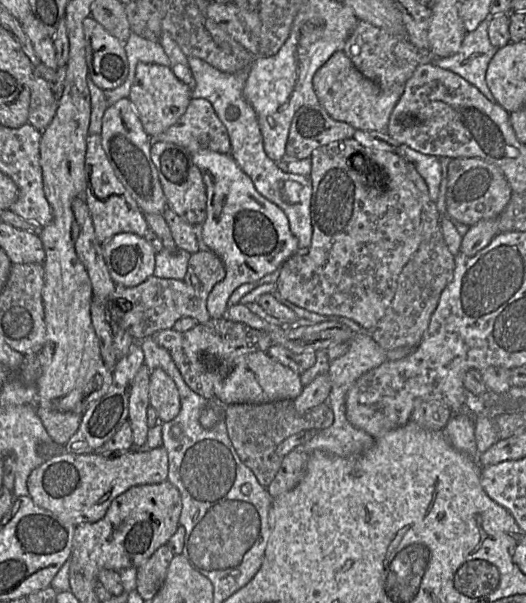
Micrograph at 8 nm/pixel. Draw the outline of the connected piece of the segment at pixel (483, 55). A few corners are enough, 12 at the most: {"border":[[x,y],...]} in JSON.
{"border":[[490,17],[467,32],[457,53],[435,59],[496,102],[486,82],[498,51]]}

